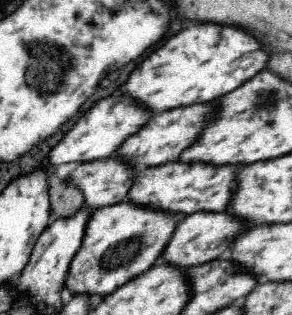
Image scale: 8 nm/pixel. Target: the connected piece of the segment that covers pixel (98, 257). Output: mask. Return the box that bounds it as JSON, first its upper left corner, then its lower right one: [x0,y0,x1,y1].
[67,197,184,296]

